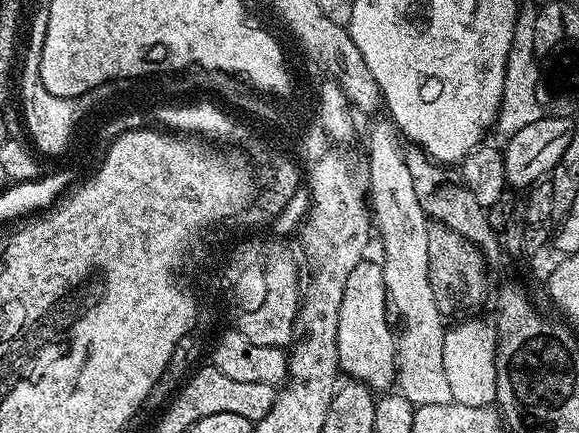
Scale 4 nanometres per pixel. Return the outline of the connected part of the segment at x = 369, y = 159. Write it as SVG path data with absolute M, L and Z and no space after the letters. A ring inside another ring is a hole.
M383 123L372 124L366 135L366 171L370 174L368 203L372 208L377 238L378 235L382 238L380 262L386 297L393 306L394 303L398 306L398 315L402 318L402 328L399 331L397 328L394 344L396 387L404 398L415 405L444 405L451 402L452 389L448 385L448 376L444 374L447 324L433 300L428 279L430 223L424 209L420 209L408 165L404 165L403 150L398 147L399 140L395 132Z

